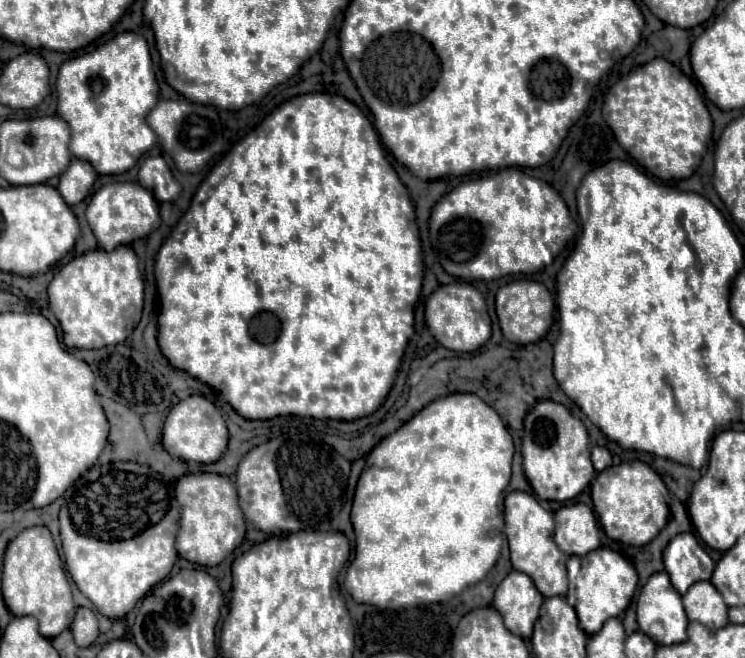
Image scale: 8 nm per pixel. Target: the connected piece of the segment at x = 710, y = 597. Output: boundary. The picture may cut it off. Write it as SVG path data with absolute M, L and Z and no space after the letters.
M696 582L690 586L688 594L682 596L682 600L690 622L700 622L710 630L728 624L728 606L710 582Z

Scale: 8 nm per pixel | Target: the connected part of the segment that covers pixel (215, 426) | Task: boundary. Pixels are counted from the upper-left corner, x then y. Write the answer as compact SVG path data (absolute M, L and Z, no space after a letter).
M188 396L186 400L180 400L166 416L162 446L170 456L176 456L184 462L192 460L200 464L212 464L224 454L228 446L228 428L222 414L210 400L206 400L204 396Z

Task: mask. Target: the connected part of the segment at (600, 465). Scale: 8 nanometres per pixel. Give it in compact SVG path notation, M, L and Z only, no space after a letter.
M594 446L591 449L591 460L598 472L602 472L604 468L612 465L612 455L608 448L604 448L604 446Z

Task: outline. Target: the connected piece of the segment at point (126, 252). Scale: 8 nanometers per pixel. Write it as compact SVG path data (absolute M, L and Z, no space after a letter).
M118 246L112 252L92 250L72 258L50 282L48 300L64 332L68 348L104 348L122 344L142 314L144 282L138 270L138 258L130 246Z

